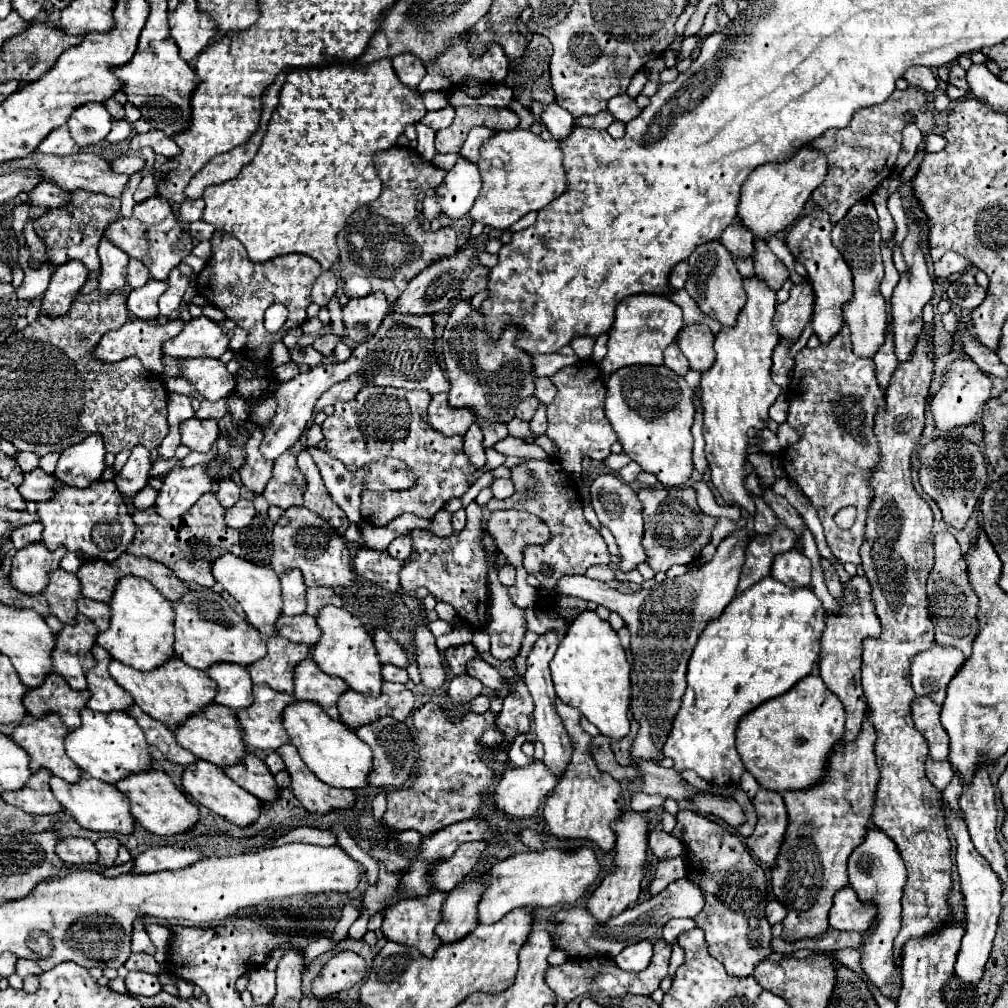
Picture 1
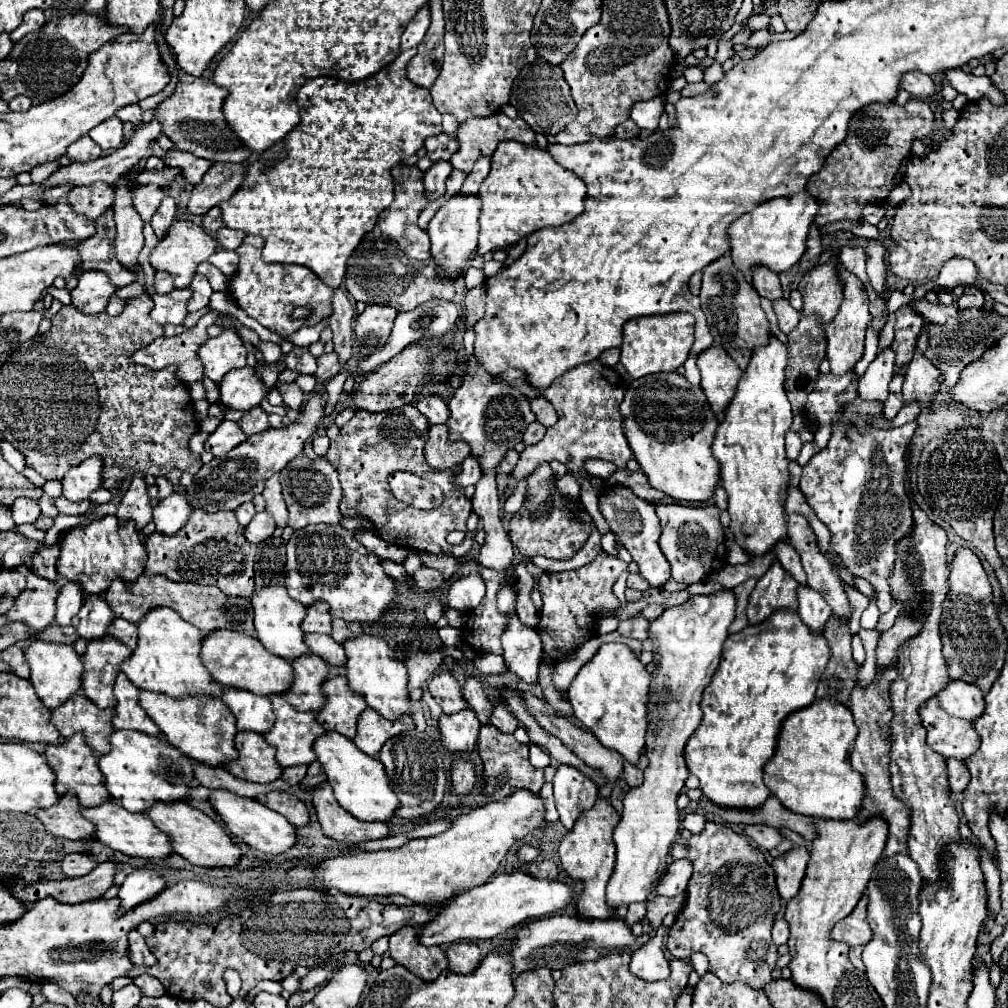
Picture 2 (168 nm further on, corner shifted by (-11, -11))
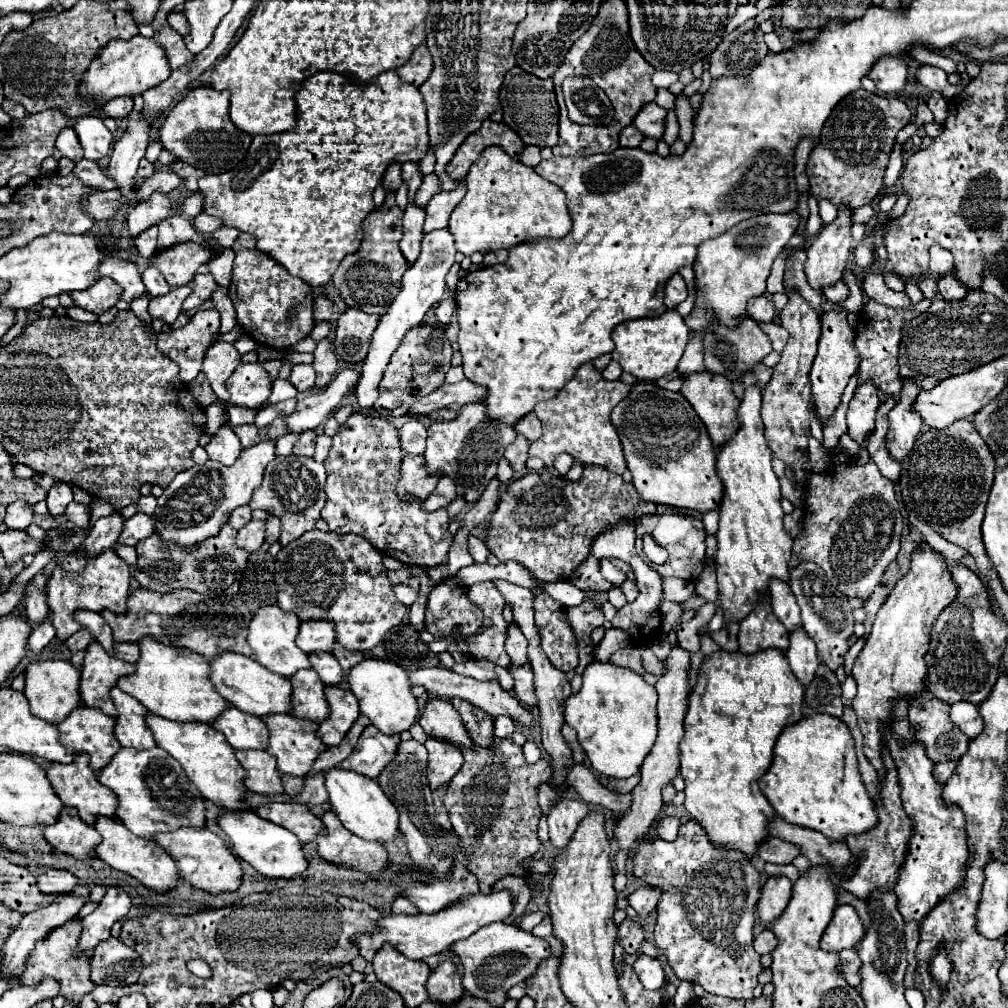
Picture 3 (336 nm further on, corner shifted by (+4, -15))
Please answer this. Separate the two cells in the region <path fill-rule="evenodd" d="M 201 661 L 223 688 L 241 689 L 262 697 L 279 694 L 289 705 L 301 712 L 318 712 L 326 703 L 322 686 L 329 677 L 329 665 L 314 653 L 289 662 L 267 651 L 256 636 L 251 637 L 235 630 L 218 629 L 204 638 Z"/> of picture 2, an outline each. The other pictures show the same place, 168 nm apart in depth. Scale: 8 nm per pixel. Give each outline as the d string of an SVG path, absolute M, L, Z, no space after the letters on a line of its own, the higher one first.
M218 629L206 635L201 649L201 661L223 688L241 689L254 695L282 695L291 688L294 669L291 662L267 651L256 636L235 630Z
M314 653L295 659L291 665L294 681L282 699L301 712L323 709L326 699L322 686L329 677L329 665Z

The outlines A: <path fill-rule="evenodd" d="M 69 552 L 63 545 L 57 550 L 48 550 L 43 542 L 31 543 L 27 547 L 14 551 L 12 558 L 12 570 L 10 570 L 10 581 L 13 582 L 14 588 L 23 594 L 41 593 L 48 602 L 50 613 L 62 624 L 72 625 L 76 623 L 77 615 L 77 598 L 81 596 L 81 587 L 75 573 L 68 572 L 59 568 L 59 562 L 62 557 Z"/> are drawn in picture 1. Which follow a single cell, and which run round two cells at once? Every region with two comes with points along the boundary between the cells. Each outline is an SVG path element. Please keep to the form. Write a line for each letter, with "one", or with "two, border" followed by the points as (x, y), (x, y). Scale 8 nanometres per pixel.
A: two, border (58, 568), (55, 567), (46, 576), (47, 583), (41, 592)

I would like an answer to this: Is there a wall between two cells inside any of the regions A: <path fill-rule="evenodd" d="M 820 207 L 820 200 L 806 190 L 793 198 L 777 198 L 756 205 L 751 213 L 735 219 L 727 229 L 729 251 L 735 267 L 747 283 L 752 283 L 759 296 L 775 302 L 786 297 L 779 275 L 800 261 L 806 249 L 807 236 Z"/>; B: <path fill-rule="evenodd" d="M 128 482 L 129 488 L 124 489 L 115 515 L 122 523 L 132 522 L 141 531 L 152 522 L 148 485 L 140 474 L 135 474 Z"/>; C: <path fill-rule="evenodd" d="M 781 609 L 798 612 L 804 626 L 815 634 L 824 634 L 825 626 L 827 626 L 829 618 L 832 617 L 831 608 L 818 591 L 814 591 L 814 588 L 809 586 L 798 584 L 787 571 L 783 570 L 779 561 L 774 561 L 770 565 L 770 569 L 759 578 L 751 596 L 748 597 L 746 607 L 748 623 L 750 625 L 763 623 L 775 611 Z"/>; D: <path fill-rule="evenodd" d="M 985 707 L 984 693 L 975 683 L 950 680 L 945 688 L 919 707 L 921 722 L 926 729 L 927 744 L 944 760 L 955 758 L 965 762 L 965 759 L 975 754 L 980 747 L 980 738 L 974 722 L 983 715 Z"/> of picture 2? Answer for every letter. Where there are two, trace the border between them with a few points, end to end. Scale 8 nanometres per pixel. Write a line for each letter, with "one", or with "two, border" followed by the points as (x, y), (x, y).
A: two, border (778, 276), (764, 266), (756, 266), (752, 270), (752, 282)
B: one
C: two, border (801, 585), (795, 590), (798, 611)
D: two, border (938, 694), (938, 703), (944, 710), (973, 722)

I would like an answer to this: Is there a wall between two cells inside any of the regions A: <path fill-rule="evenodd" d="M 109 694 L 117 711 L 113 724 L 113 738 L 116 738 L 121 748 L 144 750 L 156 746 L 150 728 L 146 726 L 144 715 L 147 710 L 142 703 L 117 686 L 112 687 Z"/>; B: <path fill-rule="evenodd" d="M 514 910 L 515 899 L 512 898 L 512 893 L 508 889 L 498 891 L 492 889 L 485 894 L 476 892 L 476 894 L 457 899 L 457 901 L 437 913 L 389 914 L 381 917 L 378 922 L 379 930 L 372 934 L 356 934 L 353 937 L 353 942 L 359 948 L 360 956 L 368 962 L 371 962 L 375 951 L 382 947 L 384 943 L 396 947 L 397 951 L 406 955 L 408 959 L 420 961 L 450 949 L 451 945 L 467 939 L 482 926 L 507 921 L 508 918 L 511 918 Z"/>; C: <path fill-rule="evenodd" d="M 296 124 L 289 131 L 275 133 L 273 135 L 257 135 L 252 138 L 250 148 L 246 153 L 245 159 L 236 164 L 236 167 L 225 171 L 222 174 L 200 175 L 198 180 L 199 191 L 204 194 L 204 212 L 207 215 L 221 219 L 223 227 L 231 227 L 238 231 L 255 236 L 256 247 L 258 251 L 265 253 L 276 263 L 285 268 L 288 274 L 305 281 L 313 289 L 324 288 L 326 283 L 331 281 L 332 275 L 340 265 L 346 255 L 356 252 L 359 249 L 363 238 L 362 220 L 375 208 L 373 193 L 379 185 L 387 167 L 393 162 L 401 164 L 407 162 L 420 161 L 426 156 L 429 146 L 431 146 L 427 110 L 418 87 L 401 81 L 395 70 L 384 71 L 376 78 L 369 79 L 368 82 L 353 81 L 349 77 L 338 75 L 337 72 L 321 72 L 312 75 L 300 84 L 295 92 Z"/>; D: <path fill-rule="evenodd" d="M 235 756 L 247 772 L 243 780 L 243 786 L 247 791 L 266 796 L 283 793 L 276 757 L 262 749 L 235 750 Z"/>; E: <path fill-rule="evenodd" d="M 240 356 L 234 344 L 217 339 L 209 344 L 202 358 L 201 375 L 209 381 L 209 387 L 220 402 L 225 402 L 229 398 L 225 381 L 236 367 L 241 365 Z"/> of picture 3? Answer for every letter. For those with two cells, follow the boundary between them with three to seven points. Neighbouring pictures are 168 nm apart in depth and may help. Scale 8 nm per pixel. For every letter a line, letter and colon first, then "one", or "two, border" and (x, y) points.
A: one
B: one
C: one
D: one
E: one

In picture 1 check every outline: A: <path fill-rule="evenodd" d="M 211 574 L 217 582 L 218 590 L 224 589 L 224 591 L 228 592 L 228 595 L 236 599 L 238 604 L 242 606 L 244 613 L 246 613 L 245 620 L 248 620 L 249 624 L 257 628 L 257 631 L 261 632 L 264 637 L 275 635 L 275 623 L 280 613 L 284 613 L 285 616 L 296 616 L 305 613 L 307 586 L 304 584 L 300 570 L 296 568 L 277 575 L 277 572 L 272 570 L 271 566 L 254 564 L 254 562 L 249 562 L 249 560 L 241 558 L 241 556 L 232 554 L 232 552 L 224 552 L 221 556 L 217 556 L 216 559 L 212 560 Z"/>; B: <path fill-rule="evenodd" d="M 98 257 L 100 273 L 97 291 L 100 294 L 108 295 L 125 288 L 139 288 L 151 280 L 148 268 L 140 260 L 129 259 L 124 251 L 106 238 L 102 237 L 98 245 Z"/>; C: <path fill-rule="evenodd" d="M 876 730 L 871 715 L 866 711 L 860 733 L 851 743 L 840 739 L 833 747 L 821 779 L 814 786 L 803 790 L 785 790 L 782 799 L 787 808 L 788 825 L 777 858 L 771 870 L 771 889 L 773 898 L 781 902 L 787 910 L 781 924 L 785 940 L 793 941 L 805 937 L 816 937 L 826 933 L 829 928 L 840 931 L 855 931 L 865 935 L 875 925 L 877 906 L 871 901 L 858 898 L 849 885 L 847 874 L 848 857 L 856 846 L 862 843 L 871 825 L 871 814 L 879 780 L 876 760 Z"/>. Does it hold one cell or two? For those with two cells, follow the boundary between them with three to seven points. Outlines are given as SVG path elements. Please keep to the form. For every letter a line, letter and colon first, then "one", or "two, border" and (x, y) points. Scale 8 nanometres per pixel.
A: two, border (278, 575), (280, 594), (282, 612)
B: two, border (129, 259), (126, 269), (126, 284), (128, 287)
C: two, border (848, 885), (846, 884), (833, 895), (827, 916), (829, 927)

